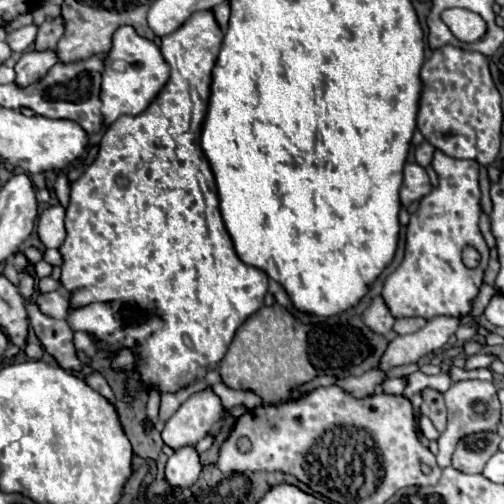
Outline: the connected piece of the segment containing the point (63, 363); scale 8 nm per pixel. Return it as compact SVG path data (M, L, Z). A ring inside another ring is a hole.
M26 304L28 308L28 318L34 334L42 342L44 350L60 364L60 368L70 370L80 374L82 372L82 362L76 354L76 348L72 344L72 330L66 320L54 320L44 316L36 304Z

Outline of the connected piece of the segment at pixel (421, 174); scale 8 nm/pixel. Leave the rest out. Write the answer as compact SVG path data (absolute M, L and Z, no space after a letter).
M406 164L404 166L404 184L400 190L400 202L404 204L402 208L410 208L412 202L418 202L420 196L426 196L428 188L432 188L432 184L430 184L426 170L418 164Z

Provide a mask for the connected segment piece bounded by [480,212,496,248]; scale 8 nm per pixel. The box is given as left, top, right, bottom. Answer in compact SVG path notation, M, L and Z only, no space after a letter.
M482 212L482 216L480 216L480 232L482 232L486 244L488 244L490 248L494 248L496 244L494 244L494 236L492 236L492 232L490 232L490 218L488 218L484 212Z

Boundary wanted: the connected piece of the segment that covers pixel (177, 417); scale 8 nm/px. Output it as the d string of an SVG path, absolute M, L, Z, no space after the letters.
M212 388L194 392L166 422L162 440L174 450L180 448L180 444L198 444L220 424L224 414L226 410Z

